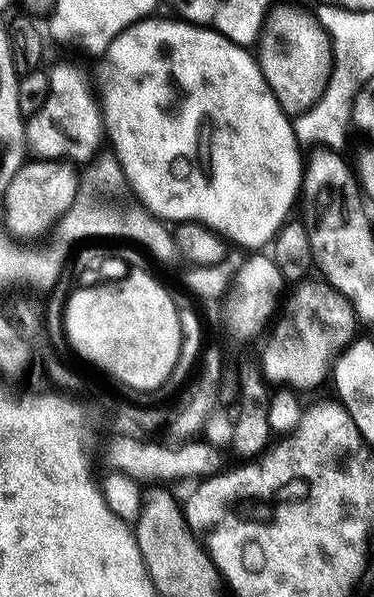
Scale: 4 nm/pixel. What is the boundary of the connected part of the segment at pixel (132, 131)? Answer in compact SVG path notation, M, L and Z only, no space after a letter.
M148 16L143 21L135 22L129 28L122 30L98 59L99 67L95 70L94 85L97 87L97 101L103 116L105 138L108 143L111 141L110 149L115 155L115 161L121 164L127 182L140 202L156 218L162 218L171 224L199 222L239 248L263 245L266 247L279 233L283 223L288 221L290 214L287 213L290 212L294 202L296 205L301 194L305 158L302 153L299 155L301 145L295 138L292 119L280 108L269 84L259 71L256 55L250 49L238 46L237 43L229 41L224 34L218 34L216 30L206 26L196 26L195 23L186 20L170 22L167 18L155 17Z

